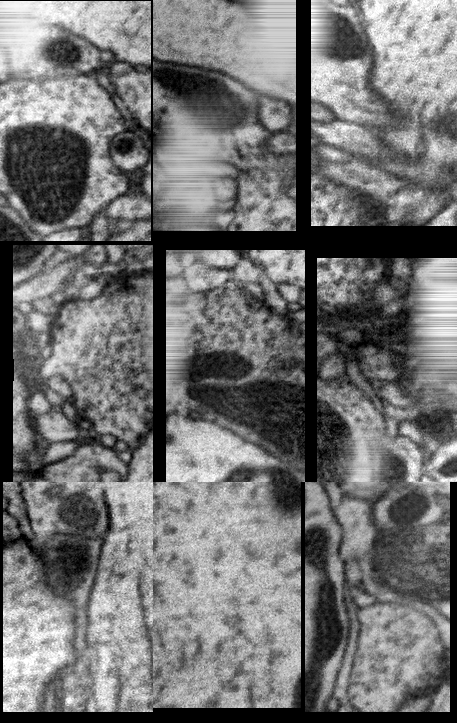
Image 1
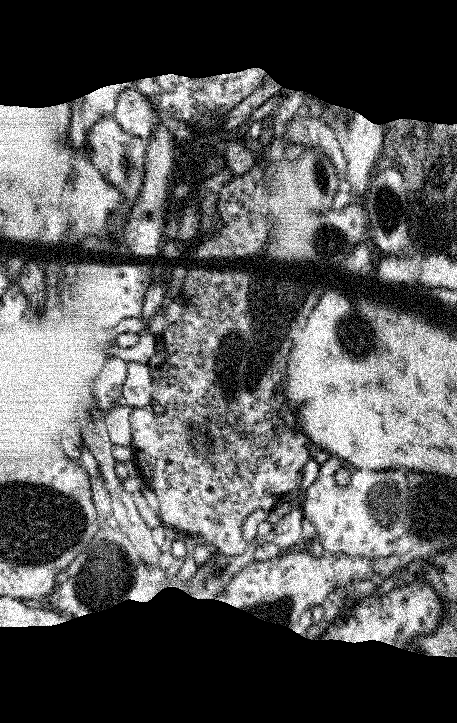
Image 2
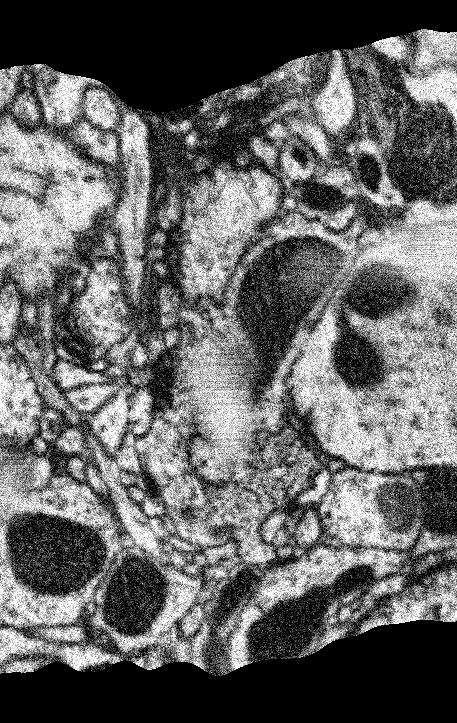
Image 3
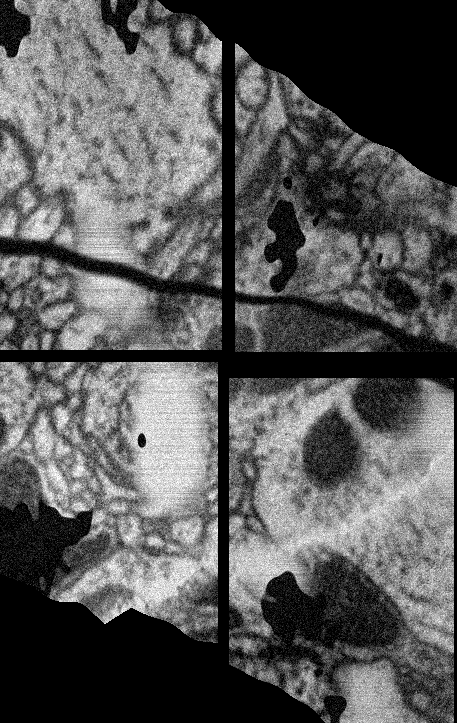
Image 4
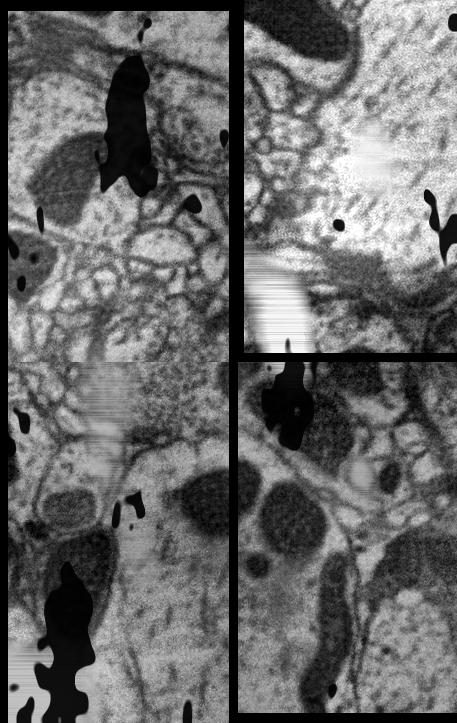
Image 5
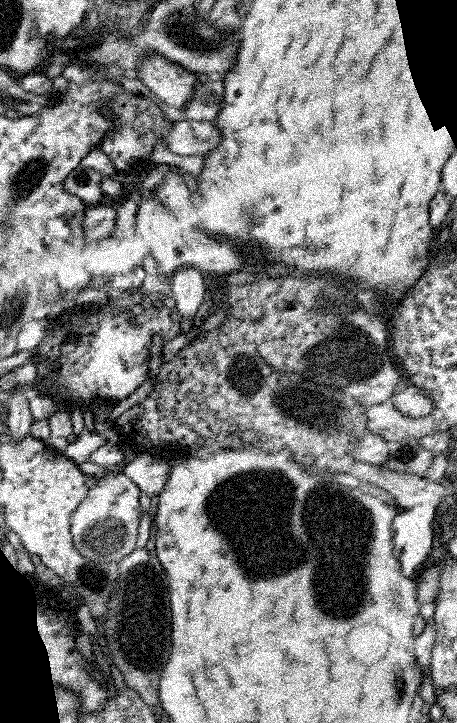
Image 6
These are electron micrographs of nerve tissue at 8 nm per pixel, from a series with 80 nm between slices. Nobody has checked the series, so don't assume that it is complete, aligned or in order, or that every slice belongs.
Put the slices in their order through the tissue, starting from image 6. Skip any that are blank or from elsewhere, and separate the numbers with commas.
6, 5, 4, 3, 2, 1

